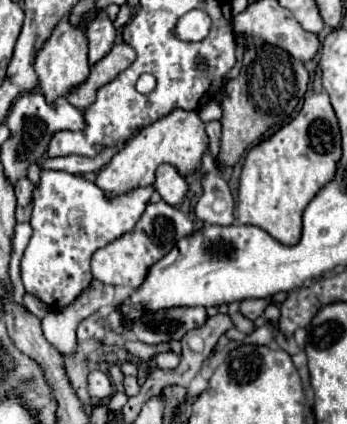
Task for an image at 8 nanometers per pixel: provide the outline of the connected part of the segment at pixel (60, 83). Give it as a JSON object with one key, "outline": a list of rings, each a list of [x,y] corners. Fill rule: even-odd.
{"outline":[[[61,19],[47,43],[43,45],[39,57],[35,59],[35,71],[39,77],[39,91],[43,93],[45,101],[53,105],[59,97],[67,97],[75,87],[87,81],[89,77],[89,61],[87,61],[87,39],[83,27],[73,27],[67,19]]]}

